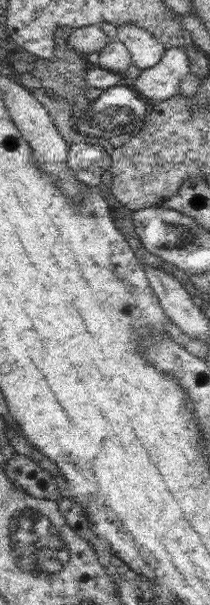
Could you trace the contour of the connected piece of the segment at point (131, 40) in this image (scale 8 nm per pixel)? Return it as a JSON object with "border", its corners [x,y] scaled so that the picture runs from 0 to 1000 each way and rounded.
{"border":[[[586,38],[557,45],[548,64],[605,76],[629,104],[671,119],[743,107],[790,83],[748,60],[610,38]]]}

